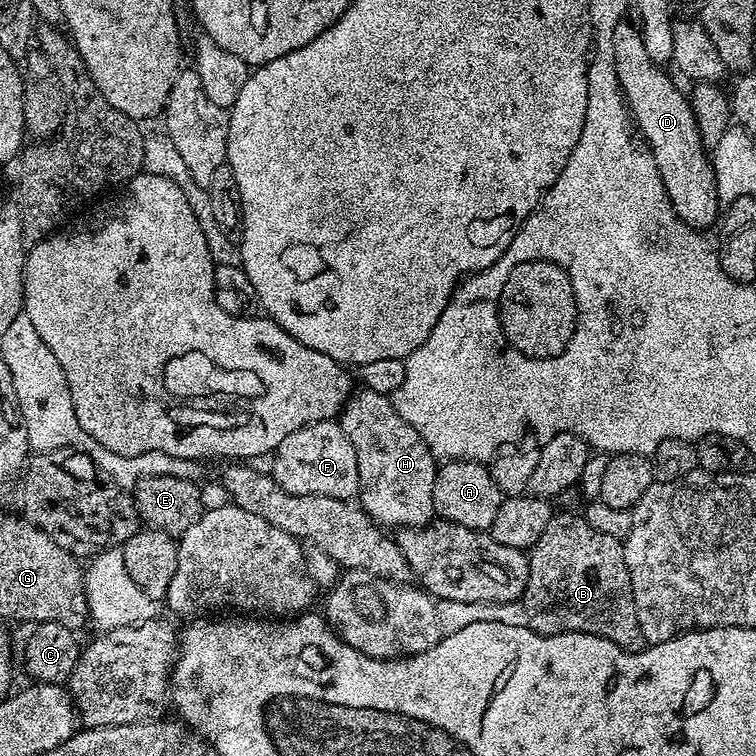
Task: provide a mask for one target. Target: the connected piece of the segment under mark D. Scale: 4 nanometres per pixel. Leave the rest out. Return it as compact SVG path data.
M628 20L616 24L611 36L612 56L621 94L636 124L646 138L662 182L676 214L692 229L706 230L717 223L720 201L711 161L694 121L689 99L646 53L643 33Z

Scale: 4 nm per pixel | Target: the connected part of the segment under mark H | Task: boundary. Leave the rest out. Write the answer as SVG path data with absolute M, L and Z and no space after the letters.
M357 391L342 409L338 423L358 454L358 503L369 518L388 530L423 528L433 523L434 478L438 461L422 442L418 430L398 414L391 399L380 392Z

